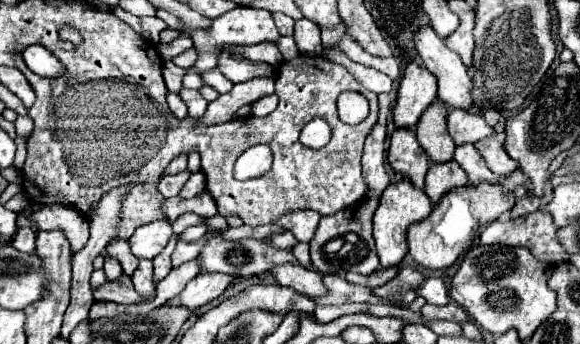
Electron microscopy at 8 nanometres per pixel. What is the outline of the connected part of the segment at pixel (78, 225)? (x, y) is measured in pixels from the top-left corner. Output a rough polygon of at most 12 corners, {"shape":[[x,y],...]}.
{"shape":[[36,204],[32,220],[20,226],[36,224],[40,230],[62,230],[72,252],[84,248],[88,224],[70,206]]}

